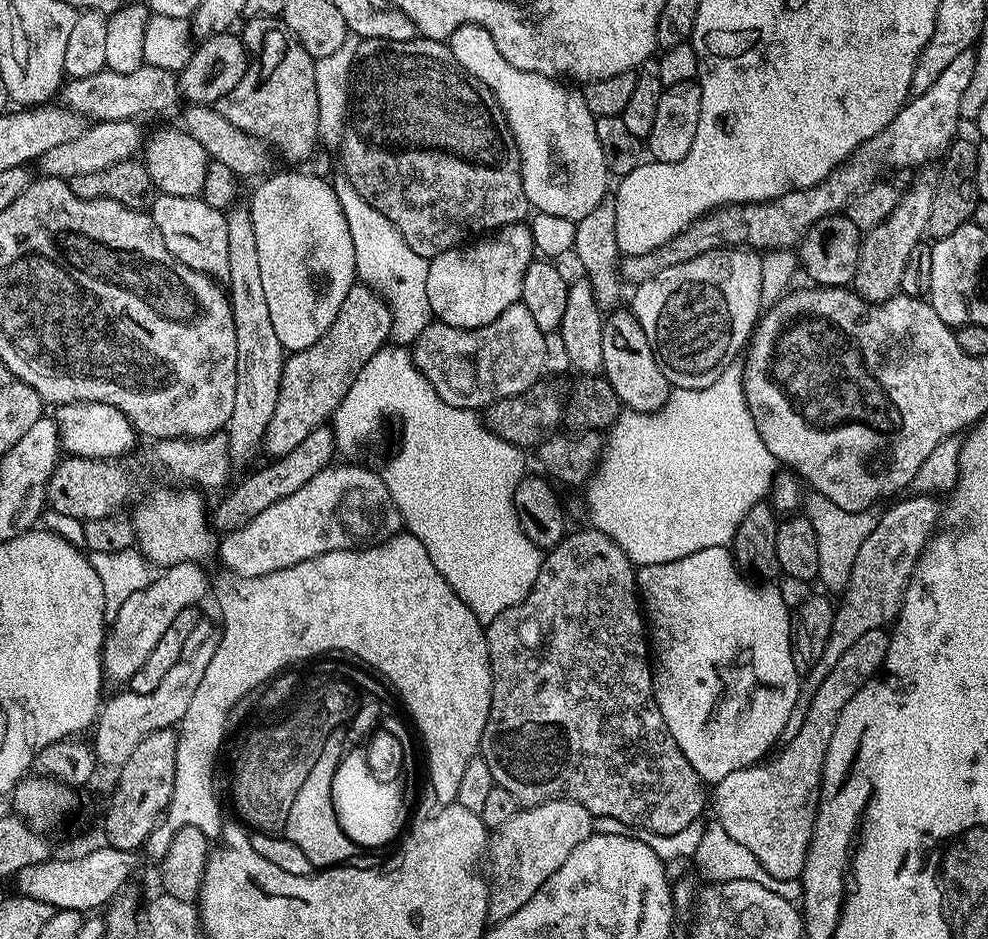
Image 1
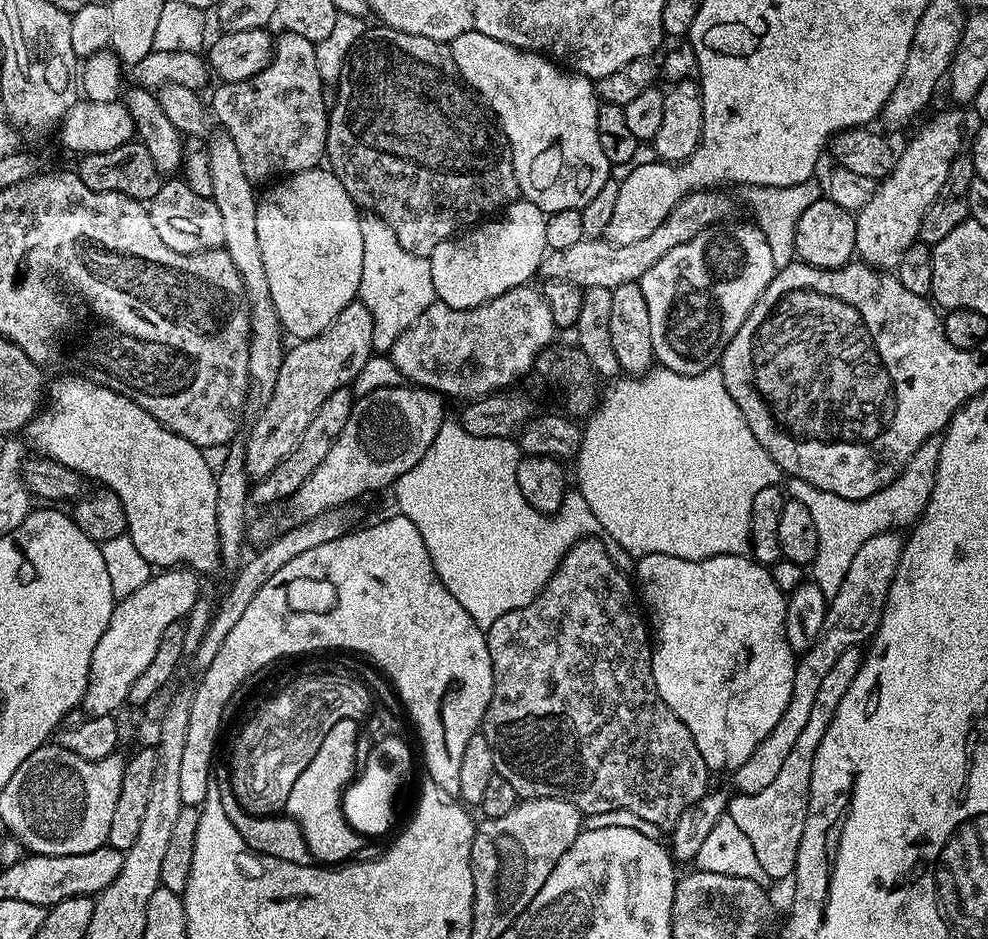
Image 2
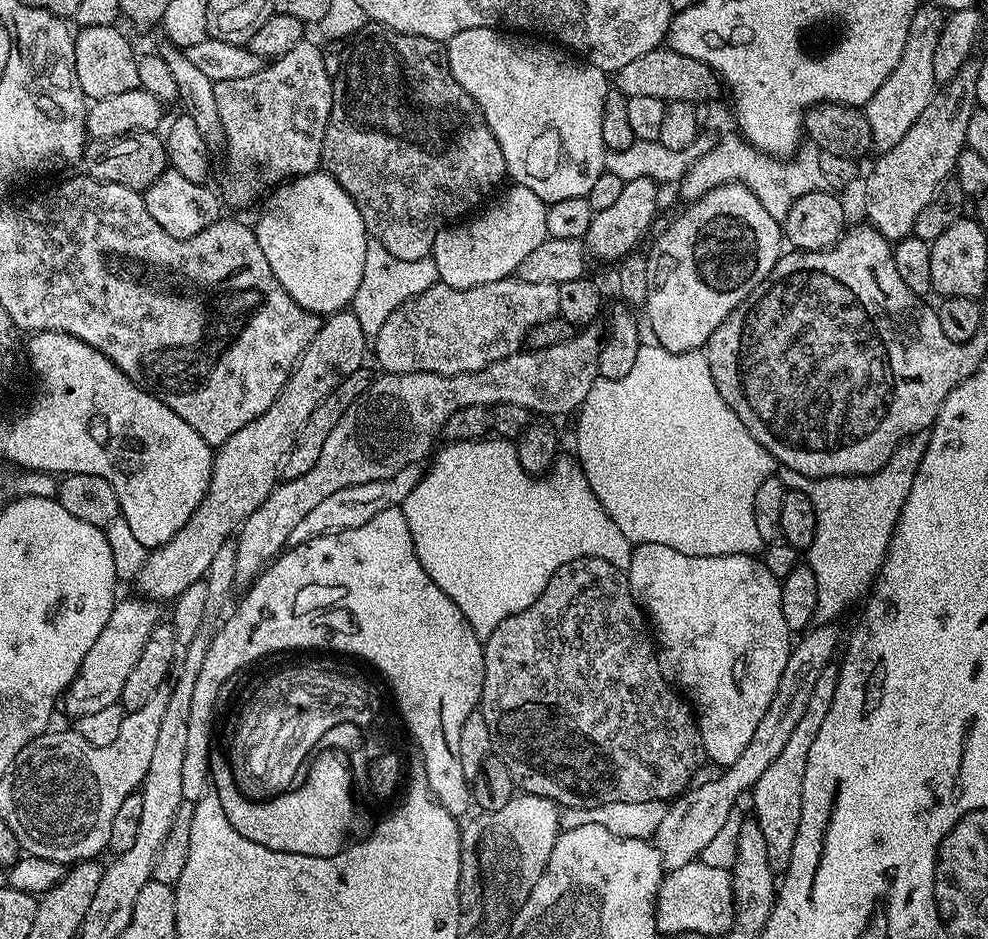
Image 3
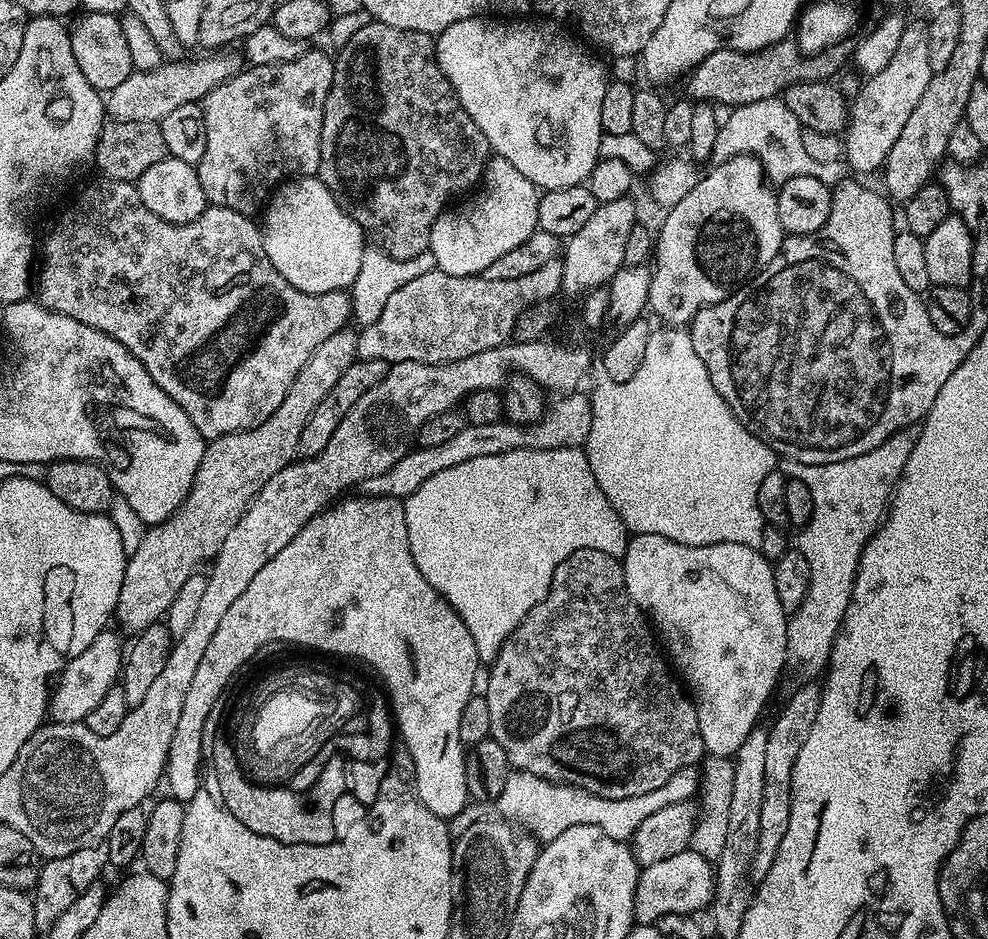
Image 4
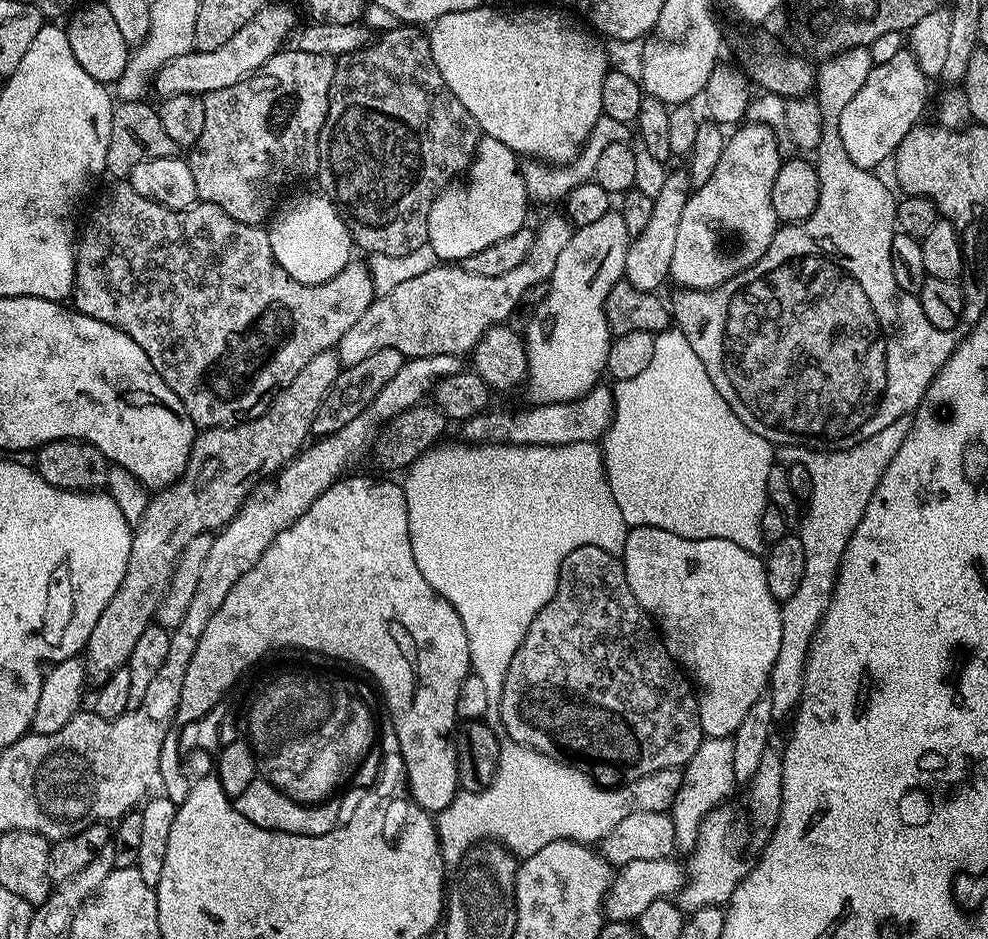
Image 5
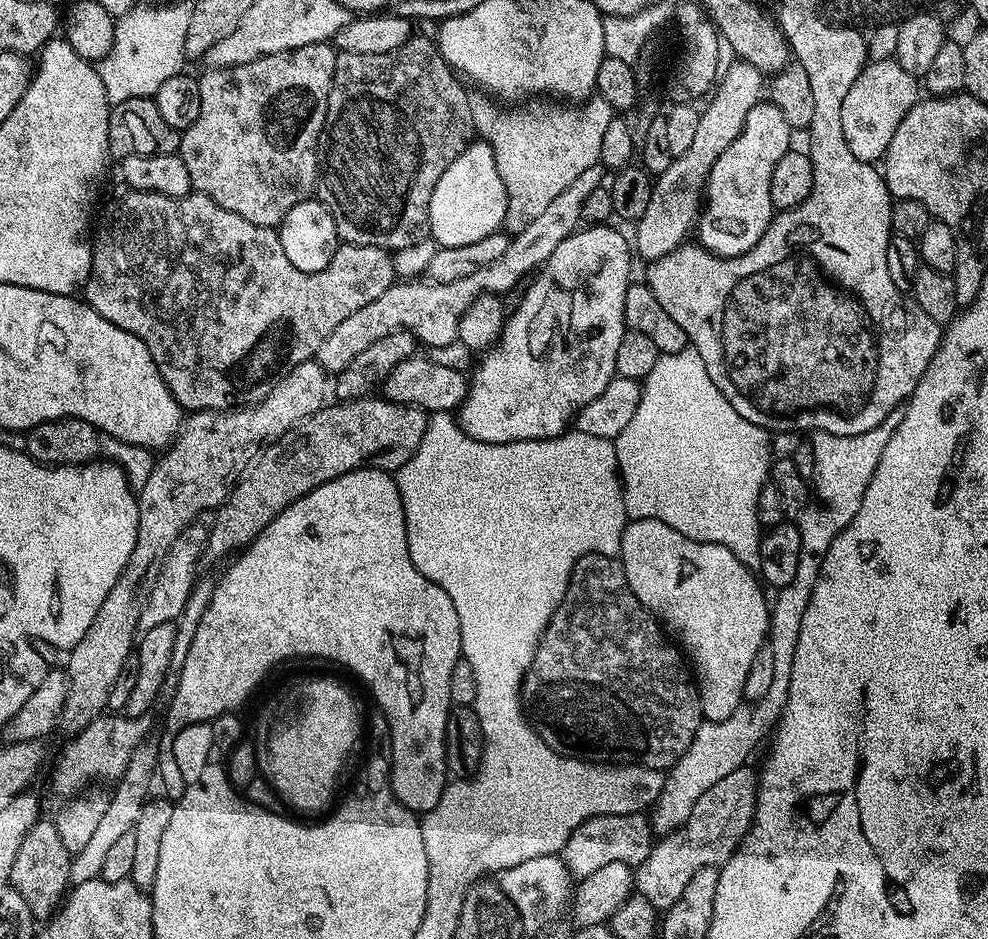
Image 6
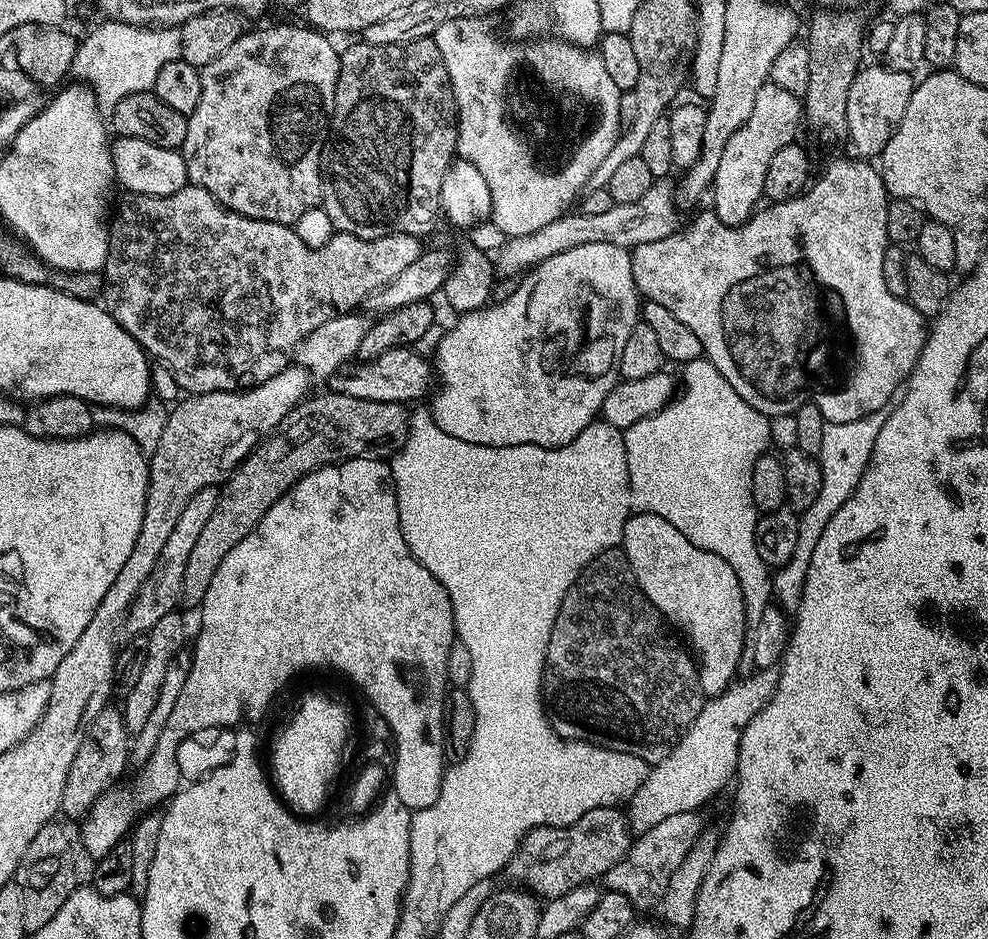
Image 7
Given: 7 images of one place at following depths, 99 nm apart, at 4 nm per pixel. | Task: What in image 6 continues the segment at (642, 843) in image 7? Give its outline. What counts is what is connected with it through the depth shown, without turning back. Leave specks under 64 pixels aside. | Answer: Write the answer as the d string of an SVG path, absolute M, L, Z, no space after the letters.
M745 766L726 774L719 782L714 782L690 810L690 818L669 836L661 836L655 841L641 864L634 868L634 888L650 906L663 910L674 906L686 890L686 882L694 878L704 868L715 869L725 864L736 853L737 846L744 841L744 835L752 829L752 819L756 813L757 769Z

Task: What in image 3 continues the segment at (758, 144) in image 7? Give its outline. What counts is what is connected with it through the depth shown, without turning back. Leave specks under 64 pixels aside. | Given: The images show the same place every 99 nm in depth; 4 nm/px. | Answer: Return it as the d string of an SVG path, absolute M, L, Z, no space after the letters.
M739 183L724 184L716 189L710 190L696 201L689 203L681 216L676 216L668 224L668 229L657 238L652 244L652 252L647 253L648 257L648 302L646 311L648 311L648 324L652 327L655 343L661 344L666 350L671 352L694 352L703 349L708 343L708 339L726 322L726 318L753 292L756 287L774 270L774 266L780 261L782 255L782 224L770 216L766 207L762 206L758 198L755 197L747 186Z

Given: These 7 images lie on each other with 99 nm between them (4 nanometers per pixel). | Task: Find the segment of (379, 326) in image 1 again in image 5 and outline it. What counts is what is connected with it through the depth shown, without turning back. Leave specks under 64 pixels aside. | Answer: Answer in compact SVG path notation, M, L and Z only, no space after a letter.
M335 351L318 354L315 358L310 358L306 366L302 366L302 374L298 374L294 382L290 382L276 393L268 409L261 416L254 416L251 420L245 420L243 424L235 424L232 428L205 428L197 431L196 441L190 450L190 458L186 462L186 470L171 486L159 489L149 499L146 512L142 514L142 522L135 525L130 546L130 562L126 562L126 574L122 578L122 586L118 586L106 610L102 610L98 622L94 622L94 630L90 630L88 647L82 653L86 661L89 681L103 682L110 674L114 674L114 670L127 665L130 654L134 654L134 646L138 643L142 630L146 630L153 623L158 606L164 600L166 590L170 586L174 566L182 550L186 550L190 538L198 538L198 534L203 532L215 533L229 524L249 496L248 483L263 468L270 472L269 474L276 474L287 462L299 455L306 441L312 436L314 414L318 406L322 406L334 378L338 378L341 367L340 357Z

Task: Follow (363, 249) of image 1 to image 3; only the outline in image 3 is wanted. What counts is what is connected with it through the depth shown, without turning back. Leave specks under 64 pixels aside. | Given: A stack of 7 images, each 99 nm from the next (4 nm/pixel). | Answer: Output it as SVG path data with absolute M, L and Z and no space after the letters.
M372 242L366 250L366 266L362 266L362 282L358 282L358 290L352 299L350 310L362 322L362 334L366 334L369 342L378 338L378 330L386 323L386 318L398 310L406 302L410 302L418 294L430 290L438 282L436 267L431 256L406 262L402 258L394 258L386 246Z

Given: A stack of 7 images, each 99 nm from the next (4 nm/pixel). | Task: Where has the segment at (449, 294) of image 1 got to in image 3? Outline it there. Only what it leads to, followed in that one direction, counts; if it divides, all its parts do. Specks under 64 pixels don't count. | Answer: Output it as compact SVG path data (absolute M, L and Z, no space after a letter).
M512 188L497 204L491 204L489 203L483 211L471 218L464 218L459 222L449 224L434 238L431 258L436 267L439 283L451 288L473 288L474 286L486 286L486 282L509 279L522 264L522 258L526 258L526 254L530 254L530 250L538 250L538 246L542 246L542 242L548 239L549 234L546 230L548 209L544 206L528 208L526 193Z

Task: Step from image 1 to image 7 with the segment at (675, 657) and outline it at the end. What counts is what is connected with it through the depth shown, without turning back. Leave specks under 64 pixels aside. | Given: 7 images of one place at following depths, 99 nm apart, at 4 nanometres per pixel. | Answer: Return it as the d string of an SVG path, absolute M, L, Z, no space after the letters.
M636 512L629 517L625 524L622 551L630 562L642 594L646 594L648 601L659 610L660 615L679 633L683 643L690 649L705 697L711 698L727 690L729 684L737 679L736 667L740 659L745 659L746 637L750 632L744 609L744 587L740 584L738 574L734 574L730 562L718 558L718 554L710 554L710 550L694 546L694 542L690 542L690 538L686 538L678 526L670 526L666 518L649 512Z

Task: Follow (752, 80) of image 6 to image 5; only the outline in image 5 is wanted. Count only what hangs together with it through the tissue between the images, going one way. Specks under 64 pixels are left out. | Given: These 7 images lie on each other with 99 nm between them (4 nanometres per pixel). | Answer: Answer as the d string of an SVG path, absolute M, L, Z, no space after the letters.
M672 170L667 173L662 190L652 198L650 222L642 234L631 237L624 267L624 279L638 290L656 292L659 284L669 279L670 258L674 258L674 245L678 239L678 221L682 218L682 210L686 210L686 202L692 191L687 171Z

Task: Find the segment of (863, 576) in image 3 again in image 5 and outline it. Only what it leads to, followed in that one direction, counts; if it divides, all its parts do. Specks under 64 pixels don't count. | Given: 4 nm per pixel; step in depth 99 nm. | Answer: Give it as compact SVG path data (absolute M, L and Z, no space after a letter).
M912 416L894 418L894 422L874 434L874 438L866 438L866 442L858 442L858 446L850 446L837 452L813 450L797 443L775 445L774 456L781 465L801 464L806 466L806 470L810 470L810 482L814 482L814 490L799 521L801 524L798 535L802 550L806 554L806 571L802 573L802 586L794 590L789 600L780 604L782 646L778 650L774 670L768 679L773 721L780 722L780 719L787 712L789 715L800 702L808 651L820 620L830 606L842 554L846 554L846 546L854 530L858 530L862 514L866 514L870 494L874 494L886 466L890 466L894 454L898 454L902 442L906 442L906 434L912 431L912 421Z

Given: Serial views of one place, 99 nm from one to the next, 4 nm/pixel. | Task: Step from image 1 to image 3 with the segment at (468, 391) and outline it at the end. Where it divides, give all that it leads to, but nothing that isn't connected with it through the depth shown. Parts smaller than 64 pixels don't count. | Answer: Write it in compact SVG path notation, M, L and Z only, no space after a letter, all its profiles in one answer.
M515 278L486 282L486 286L473 288L451 288L437 282L422 294L418 294L410 302L398 306L382 330L378 330L378 338L374 341L376 360L384 372L429 372L453 376L454 374L470 374L474 370L482 370L490 366L490 362L498 362L510 354L521 351L530 330L548 319L559 317L558 290L560 285L550 282L522 282Z

